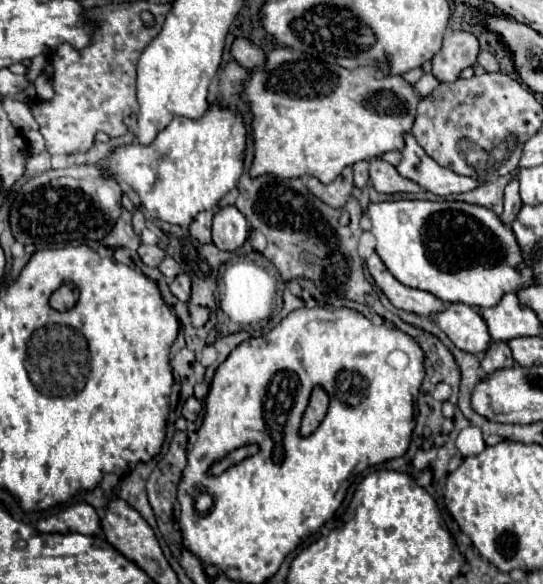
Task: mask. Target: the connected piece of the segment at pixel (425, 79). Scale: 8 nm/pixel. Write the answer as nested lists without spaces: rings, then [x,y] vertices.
[[[424,74],[424,76],[416,82],[414,90],[416,90],[418,96],[428,96],[438,84],[440,84],[440,82],[436,82],[436,78],[432,78],[432,74]]]

